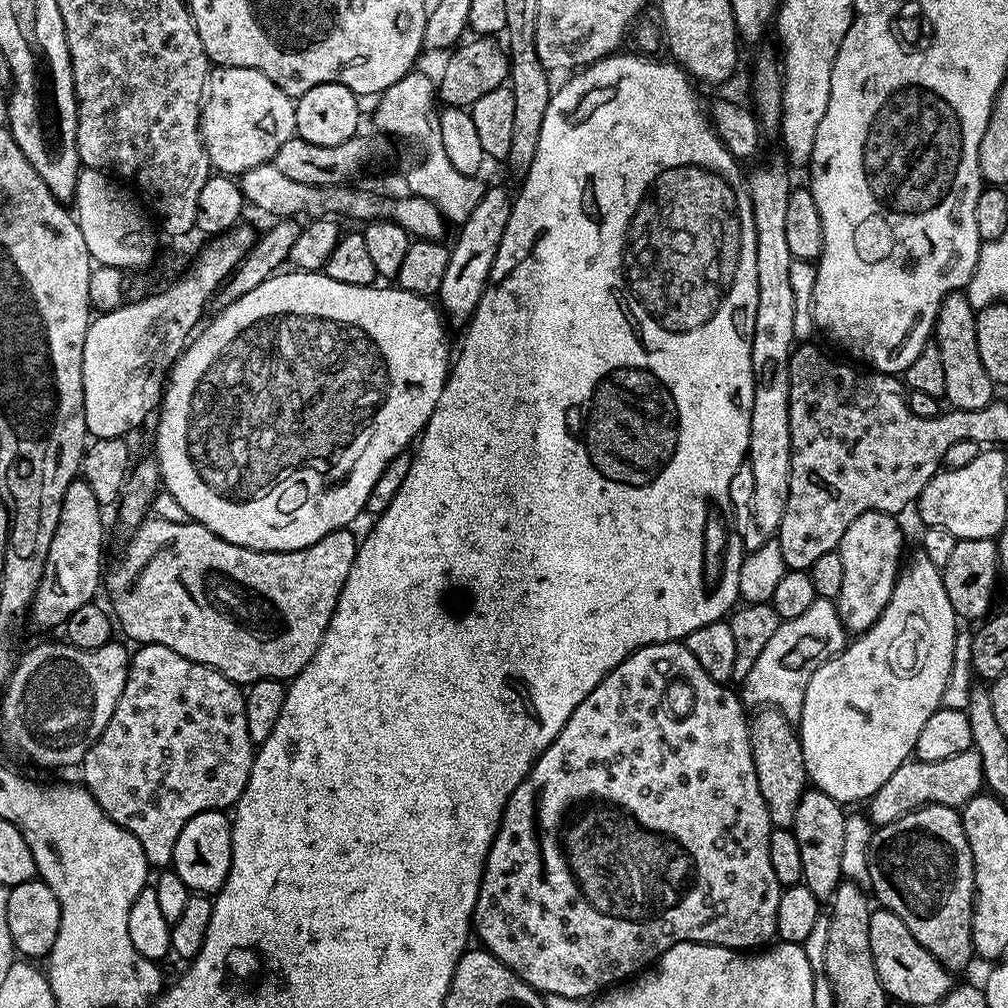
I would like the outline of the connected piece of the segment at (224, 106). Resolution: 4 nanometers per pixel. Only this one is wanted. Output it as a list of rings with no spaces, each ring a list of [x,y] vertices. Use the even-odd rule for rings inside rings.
[[[220,68],[216,84],[220,88],[207,89],[200,110],[200,137],[208,155],[208,163],[217,173],[239,174],[254,166],[275,161],[282,142],[296,135],[296,106],[293,97],[270,82],[266,74],[253,68]]]

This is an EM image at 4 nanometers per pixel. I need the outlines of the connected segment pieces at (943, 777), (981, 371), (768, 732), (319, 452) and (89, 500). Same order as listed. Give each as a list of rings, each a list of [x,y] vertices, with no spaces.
[[[969,750],[962,754],[954,754],[954,758],[942,758],[938,762],[926,762],[909,758],[882,786],[872,795],[866,804],[866,815],[873,825],[879,826],[898,822],[900,816],[912,812],[916,808],[925,808],[928,804],[941,804],[960,810],[970,798],[981,795],[985,787],[982,758]]]
[[[963,291],[952,292],[942,302],[934,329],[934,343],[942,354],[942,366],[946,366],[946,390],[944,396],[952,408],[978,410],[993,403],[994,381],[986,374],[982,358],[978,358],[978,334],[976,333],[977,309],[970,306]]]
[[[761,707],[757,716],[750,720],[748,737],[754,758],[754,770],[758,774],[758,790],[766,802],[770,822],[777,828],[791,828],[796,821],[799,803],[809,787],[808,771],[800,745],[799,731],[793,721],[788,720],[776,708]]]
[[[284,270],[270,277],[266,282],[262,282],[262,286],[254,286],[254,290],[250,290],[250,294],[242,294],[242,298],[238,298],[238,302],[230,302],[230,306],[219,309],[215,313],[217,316],[212,321],[209,319],[199,329],[198,335],[181,352],[175,364],[172,365],[171,372],[168,373],[162,399],[158,405],[160,417],[156,420],[156,453],[154,453],[154,459],[160,468],[160,478],[163,487],[170,494],[174,494],[174,499],[181,504],[182,510],[186,510],[189,521],[206,526],[206,530],[218,534],[218,538],[222,538],[231,544],[253,548],[259,552],[293,552],[294,550],[302,550],[303,548],[314,546],[314,542],[326,538],[326,534],[337,532],[340,528],[348,528],[351,525],[351,520],[359,512],[363,513],[365,511],[364,503],[366,498],[370,498],[370,490],[374,490],[374,482],[378,482],[378,474],[382,474],[382,470],[386,470],[390,458],[394,458],[398,453],[405,451],[409,447],[407,444],[410,443],[409,445],[411,445],[419,437],[420,433],[424,431],[430,414],[434,414],[434,406],[438,406],[438,398],[442,394],[444,383],[448,381],[450,371],[450,352],[448,356],[449,329],[446,327],[446,320],[442,315],[441,309],[429,297],[419,296],[413,292],[404,292],[399,286],[391,286],[392,288],[380,287],[369,286],[363,288],[362,286],[350,286],[346,282],[334,282],[334,278],[324,275],[323,271]]]
[[[82,478],[73,480],[62,502],[62,514],[58,514],[58,530],[54,530],[54,542],[50,542],[50,554],[38,588],[32,598],[30,620],[40,628],[59,629],[68,621],[78,606],[86,606],[97,599],[96,591],[102,588],[100,559],[104,556],[104,520],[100,517],[102,505]]]

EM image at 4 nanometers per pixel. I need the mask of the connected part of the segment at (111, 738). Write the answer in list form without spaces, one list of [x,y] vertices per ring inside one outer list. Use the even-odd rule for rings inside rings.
[[[142,644],[135,650],[137,652],[131,653],[128,662],[126,686],[118,698],[118,706],[114,706],[114,714],[110,714],[110,722],[106,722],[106,730],[102,730],[100,737],[92,743],[90,750],[84,755],[82,761],[84,780],[82,779],[82,784],[115,824],[122,826],[130,834],[134,834],[134,838],[138,838],[149,865],[153,869],[164,870],[171,865],[174,846],[178,842],[178,834],[182,834],[182,826],[186,826],[186,822],[190,822],[190,818],[203,812],[231,809],[239,800],[242,790],[250,778],[254,745],[250,738],[250,730],[246,730],[246,706],[244,705],[244,692],[241,685],[226,679],[218,670],[182,658],[182,654],[178,654],[166,646]]]

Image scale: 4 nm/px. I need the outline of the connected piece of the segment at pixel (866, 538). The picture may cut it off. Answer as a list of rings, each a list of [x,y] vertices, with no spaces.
[[[890,512],[858,514],[846,534],[842,534],[838,549],[842,558],[842,590],[836,595],[836,609],[849,633],[859,634],[874,626],[894,594],[896,579],[900,577],[905,559],[904,532],[895,515]]]

